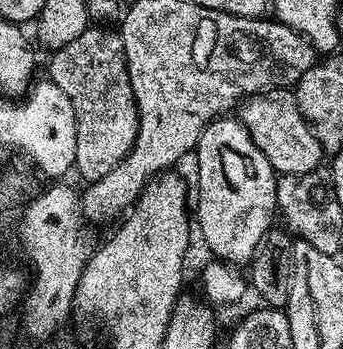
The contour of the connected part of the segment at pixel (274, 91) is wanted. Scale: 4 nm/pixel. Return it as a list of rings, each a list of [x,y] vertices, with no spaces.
[[[267,88],[251,93],[241,106],[242,111],[236,114],[237,121],[241,122],[256,148],[260,148],[260,152],[270,162],[270,167],[279,175],[312,172],[323,165],[324,155],[320,144],[312,136],[310,126],[300,116],[294,95],[289,89]]]

